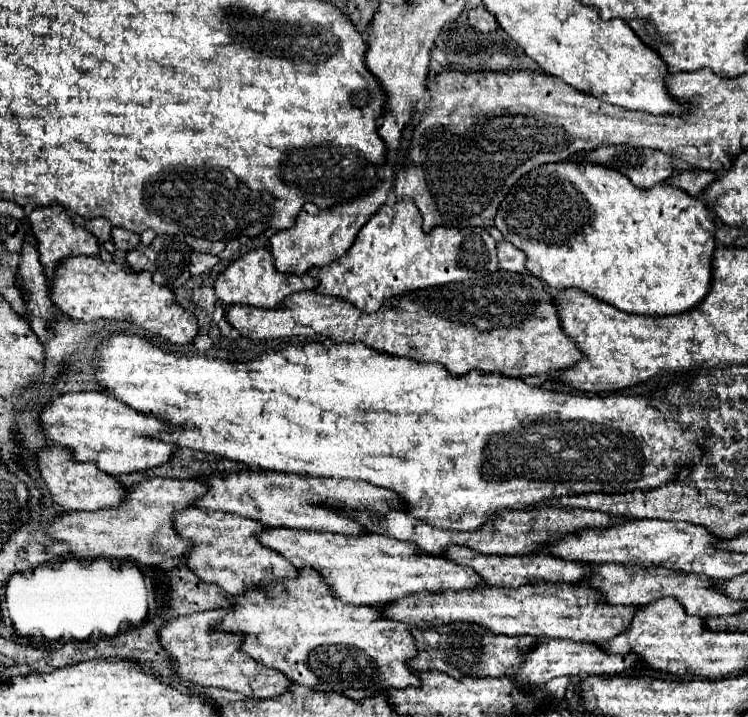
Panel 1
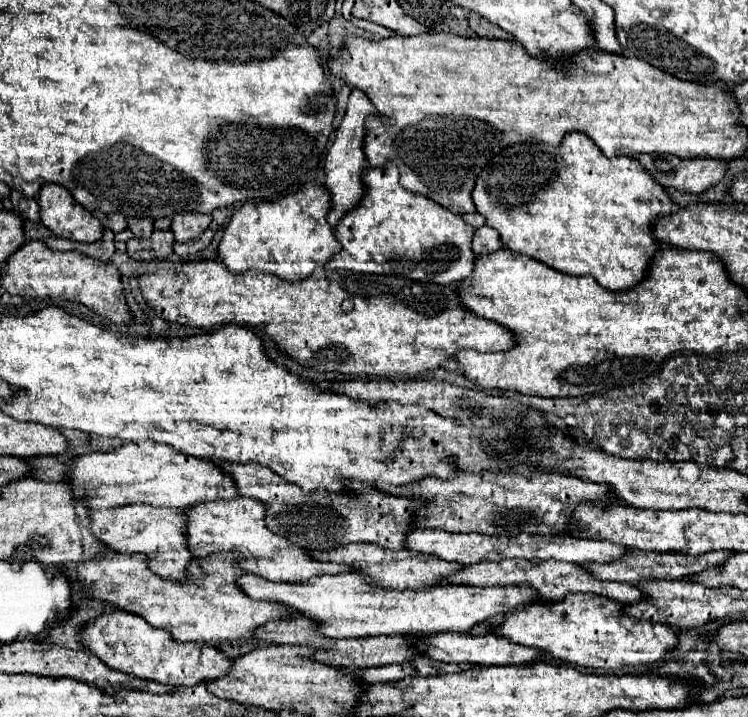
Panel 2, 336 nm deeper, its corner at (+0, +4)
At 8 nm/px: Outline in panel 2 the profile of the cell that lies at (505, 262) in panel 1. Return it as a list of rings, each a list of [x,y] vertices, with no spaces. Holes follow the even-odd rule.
[[[482,225],[474,231],[474,237],[472,237],[472,249],[476,255],[482,255],[482,253],[492,253],[492,251],[498,251],[502,249],[502,241],[498,237],[498,233],[488,227],[488,225]]]

